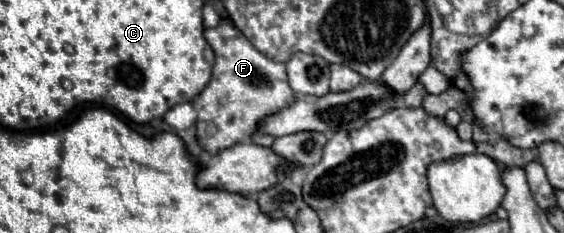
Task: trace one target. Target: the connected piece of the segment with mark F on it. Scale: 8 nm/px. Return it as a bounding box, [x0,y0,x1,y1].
[193,20,295,154]

